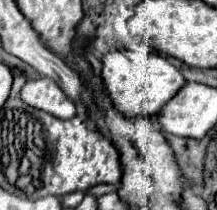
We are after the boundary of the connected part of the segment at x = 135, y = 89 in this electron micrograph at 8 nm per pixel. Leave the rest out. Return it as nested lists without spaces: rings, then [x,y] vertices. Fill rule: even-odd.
[[[149,48],[143,52],[131,52],[131,50],[109,52],[103,58],[101,78],[113,106],[119,112],[127,114],[129,118],[155,116],[161,110],[161,106],[167,104],[185,84],[185,78],[181,76],[181,72],[173,64],[169,64],[167,58],[159,56]]]

